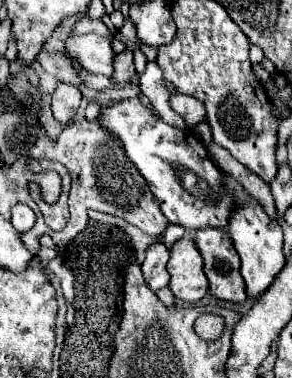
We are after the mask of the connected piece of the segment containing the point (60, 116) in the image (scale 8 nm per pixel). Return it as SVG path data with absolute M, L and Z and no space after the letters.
M59 84L53 92L53 116L57 122L61 122L63 126L67 126L81 102L81 92L77 86L71 84Z

